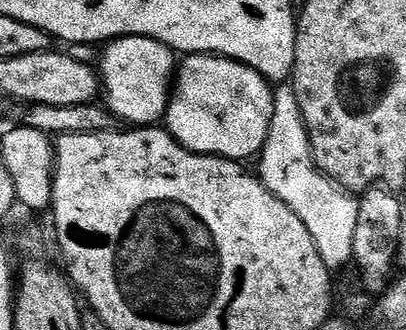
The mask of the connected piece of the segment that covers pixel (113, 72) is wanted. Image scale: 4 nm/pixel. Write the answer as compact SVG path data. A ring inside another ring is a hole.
M121 36L105 48L108 49L98 63L98 70L102 75L102 100L107 111L129 120L132 126L152 126L163 121L174 91L177 53L155 36Z

